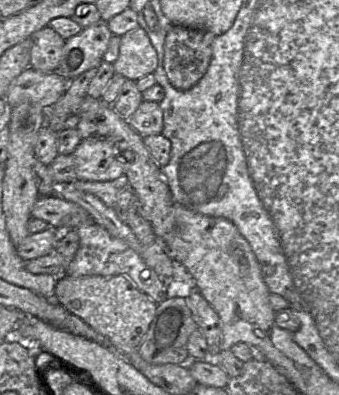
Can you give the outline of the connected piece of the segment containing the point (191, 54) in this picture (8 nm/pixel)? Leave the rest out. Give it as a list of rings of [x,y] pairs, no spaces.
[[[173,25],[164,43],[163,67],[177,90],[192,88],[206,73],[216,36],[206,30]]]

